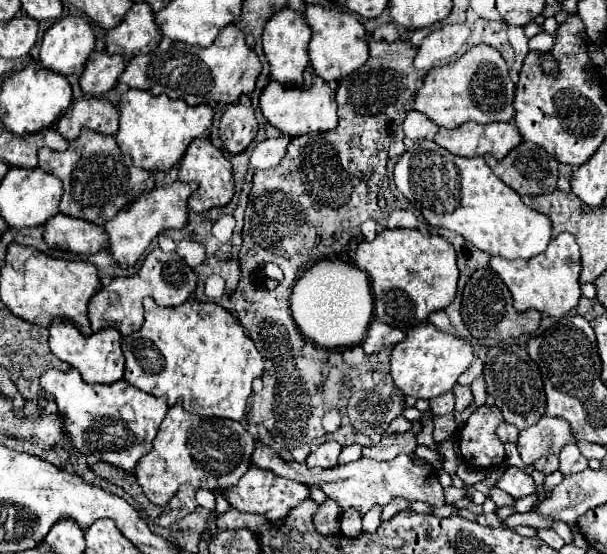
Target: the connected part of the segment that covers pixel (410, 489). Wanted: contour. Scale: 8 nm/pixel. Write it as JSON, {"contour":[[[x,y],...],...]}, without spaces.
{"contour":[[[256,441],[256,451],[252,453],[252,465],[258,469],[270,469],[280,477],[288,477],[294,481],[300,481],[304,485],[318,485],[322,491],[330,497],[336,499],[342,509],[356,507],[362,515],[372,507],[372,505],[386,505],[390,503],[392,497],[404,497],[410,501],[424,501],[434,507],[446,505],[444,495],[442,495],[442,485],[438,483],[438,471],[432,467],[418,467],[414,465],[410,455],[398,455],[396,459],[390,461],[372,461],[372,459],[358,459],[346,465],[336,465],[332,469],[310,469],[304,463],[298,461],[284,461],[280,459],[274,449],[268,445]]]}

